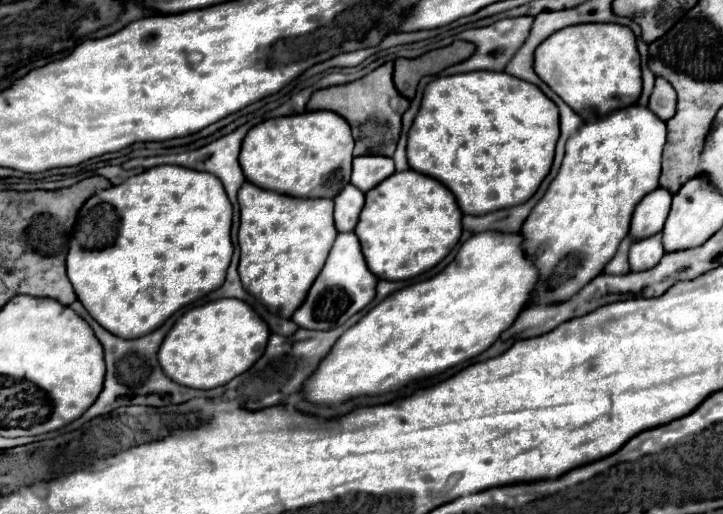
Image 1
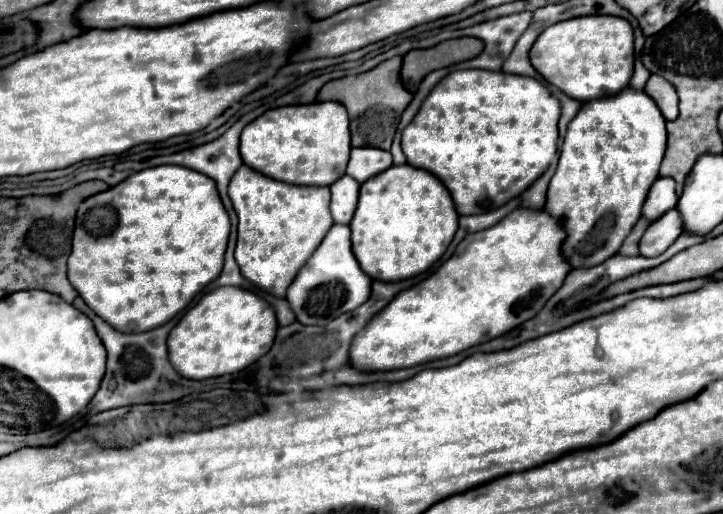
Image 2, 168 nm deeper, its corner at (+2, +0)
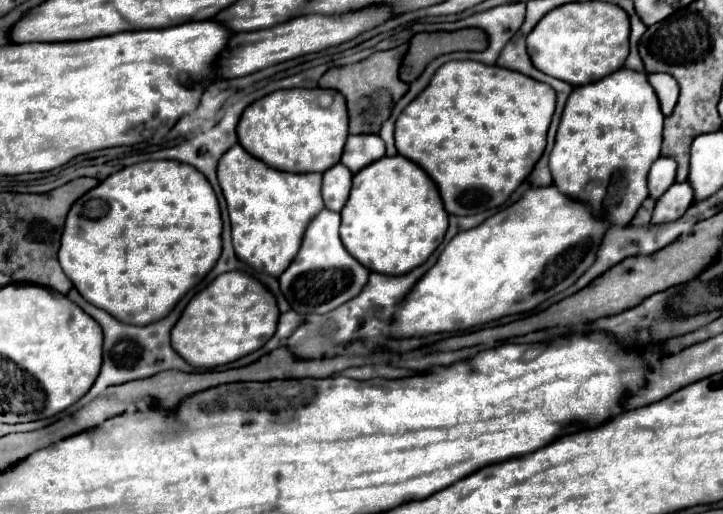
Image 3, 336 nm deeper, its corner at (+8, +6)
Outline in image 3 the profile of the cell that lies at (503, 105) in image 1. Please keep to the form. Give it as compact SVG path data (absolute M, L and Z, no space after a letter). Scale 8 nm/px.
M454 60L438 68L428 88L422 90L398 116L396 150L432 176L448 214L470 216L492 210L510 198L540 160L546 148L546 132L554 114L554 104L556 94L548 84L497 65Z

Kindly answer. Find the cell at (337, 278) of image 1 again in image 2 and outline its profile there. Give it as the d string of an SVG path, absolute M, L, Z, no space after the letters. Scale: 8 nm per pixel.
M334 224L328 230L322 244L312 254L312 258L300 270L292 286L288 288L286 300L300 324L324 326L336 316L356 310L360 304L364 304L370 296L370 286L372 286L370 276L362 272L356 256L352 254L350 228L342 224Z

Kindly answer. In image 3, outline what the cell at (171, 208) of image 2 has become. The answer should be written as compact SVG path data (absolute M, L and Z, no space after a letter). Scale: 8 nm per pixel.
M150 160L108 176L84 198L104 198L108 214L104 218L84 218L80 214L80 198L66 218L62 246L58 252L60 266L74 288L94 306L116 314L120 322L148 324L164 318L176 302L192 290L214 268L222 252L222 218L216 194L204 174L176 160Z

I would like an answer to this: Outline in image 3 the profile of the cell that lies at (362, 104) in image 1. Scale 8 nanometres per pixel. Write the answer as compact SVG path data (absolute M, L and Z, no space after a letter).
M408 44L384 52L374 52L362 62L330 68L320 78L322 88L336 88L346 98L350 112L350 134L378 134L380 126L390 116L394 102L398 102L406 94L408 84L398 78L398 68L406 50Z

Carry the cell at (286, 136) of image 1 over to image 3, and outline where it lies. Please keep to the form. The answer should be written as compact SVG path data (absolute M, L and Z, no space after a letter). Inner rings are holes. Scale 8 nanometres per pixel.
M288 88L276 90L256 102L252 102L240 122L238 122L238 142L252 152L256 158L266 162L272 168L280 168L286 172L324 172L340 162L342 148L348 136L348 112L346 100L338 90L326 88ZM322 98L330 98L330 104L322 104Z

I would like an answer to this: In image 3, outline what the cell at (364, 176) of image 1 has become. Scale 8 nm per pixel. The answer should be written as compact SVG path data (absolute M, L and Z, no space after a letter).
M378 134L348 136L341 163L348 166L356 174L364 166L380 160L382 156L384 156L384 142L382 142L382 138Z

